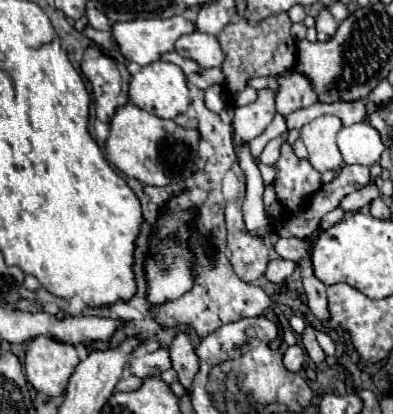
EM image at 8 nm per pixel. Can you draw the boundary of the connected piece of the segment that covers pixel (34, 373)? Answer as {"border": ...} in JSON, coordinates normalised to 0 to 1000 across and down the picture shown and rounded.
{"border":[[[94,809],[69,824],[64,906],[94,944],[155,954],[196,877],[201,857],[176,829],[155,829],[125,809]]]}

